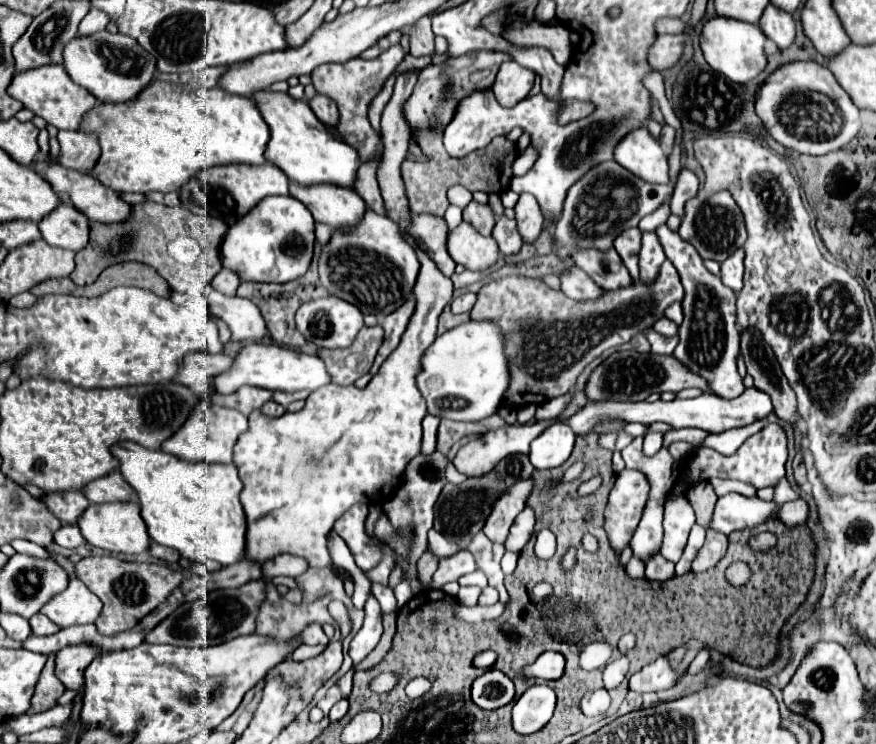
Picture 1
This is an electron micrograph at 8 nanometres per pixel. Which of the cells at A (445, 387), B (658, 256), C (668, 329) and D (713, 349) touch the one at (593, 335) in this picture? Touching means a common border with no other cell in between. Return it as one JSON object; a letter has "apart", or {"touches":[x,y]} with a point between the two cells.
{"A":{"touches":[506,350]},"B":{"touches":[654,276]},"C":{"touches":[656,321]},"D":{"touches":[678,275]}}

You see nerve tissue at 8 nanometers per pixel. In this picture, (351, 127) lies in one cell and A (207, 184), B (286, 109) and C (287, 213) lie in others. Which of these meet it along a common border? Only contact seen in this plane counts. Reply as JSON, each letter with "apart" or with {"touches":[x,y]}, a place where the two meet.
{"A":"apart","B":{"touches":[350,145]},"C":"apart"}

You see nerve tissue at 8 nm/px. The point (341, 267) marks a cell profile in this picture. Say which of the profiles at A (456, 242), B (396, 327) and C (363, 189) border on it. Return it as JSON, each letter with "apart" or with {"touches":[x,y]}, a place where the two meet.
{"A":"apart","B":{"touches":[395,309]},"C":{"touches":[376,212]}}

